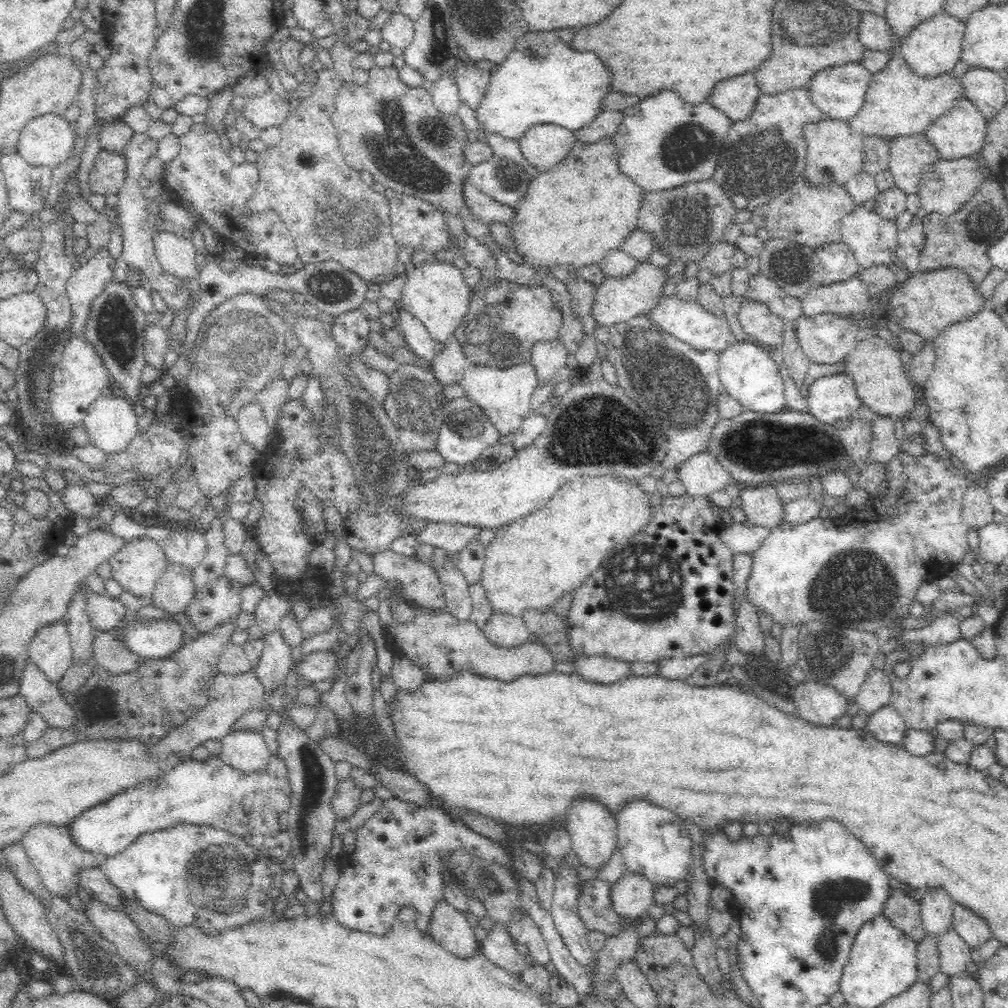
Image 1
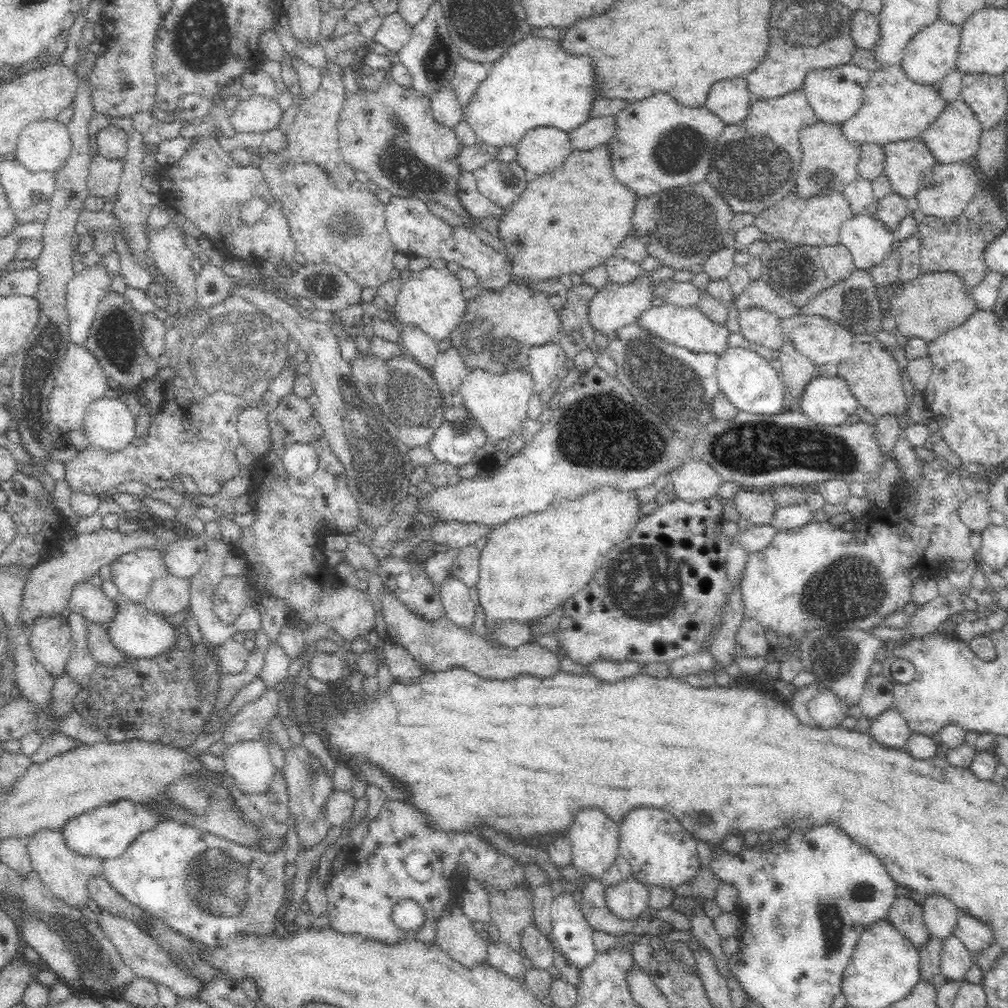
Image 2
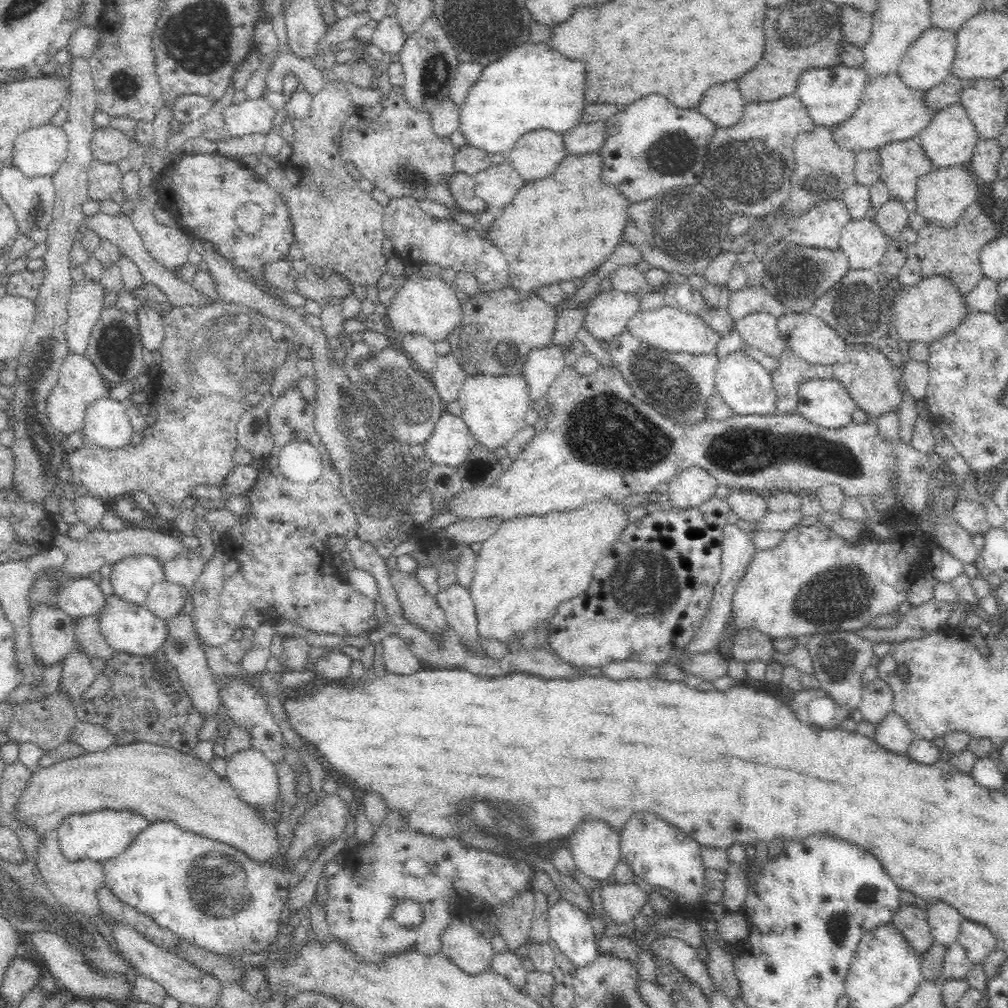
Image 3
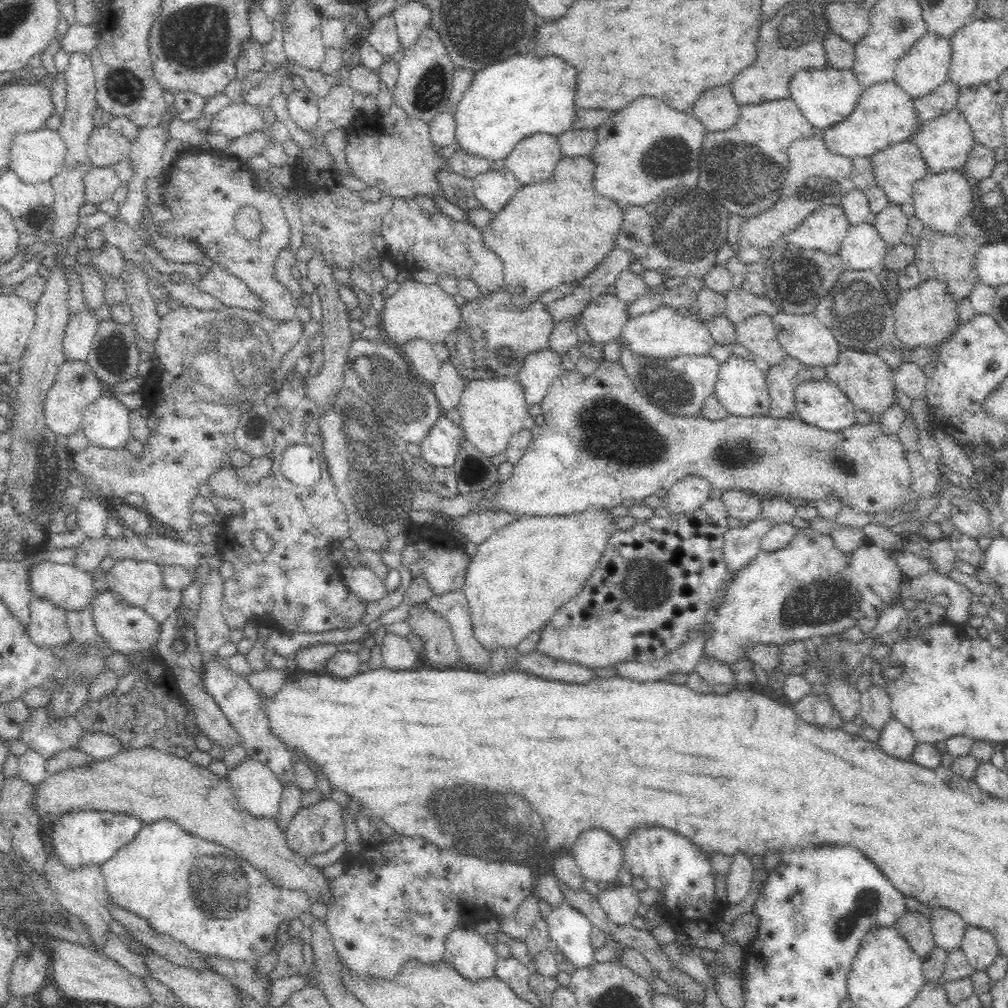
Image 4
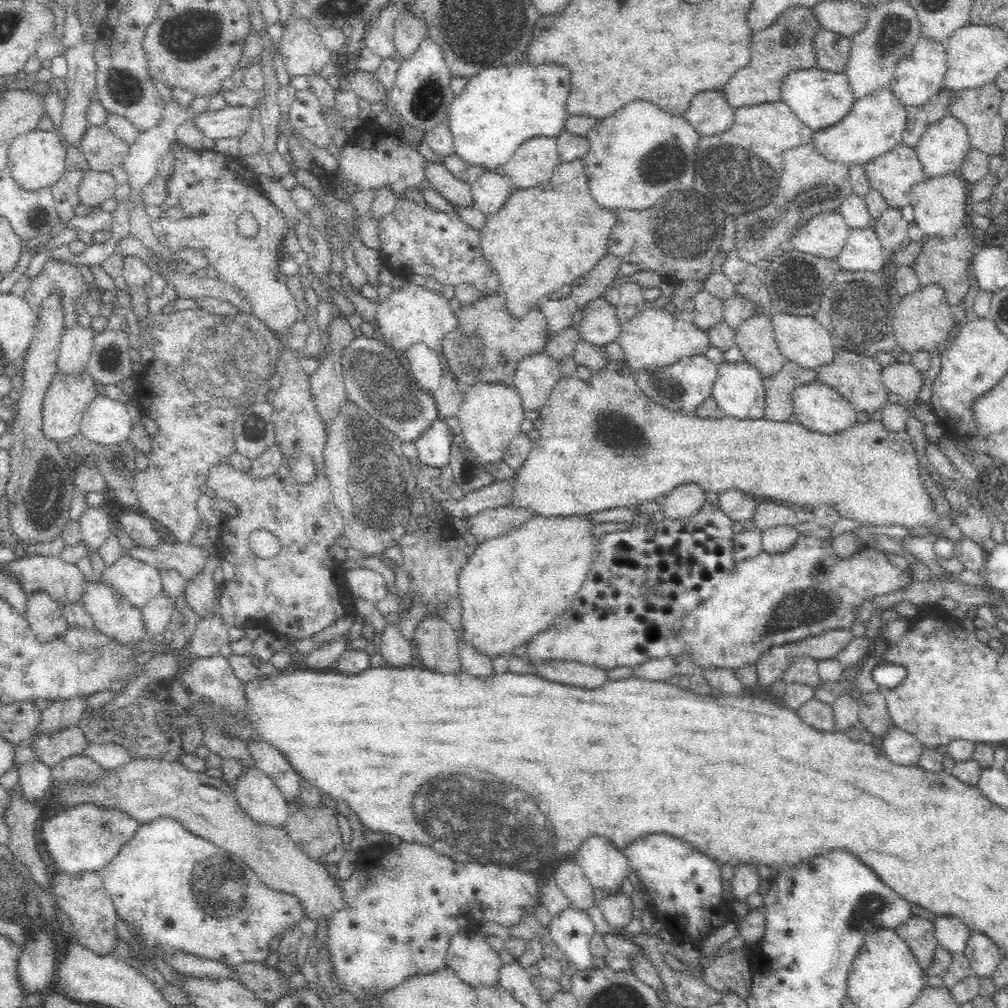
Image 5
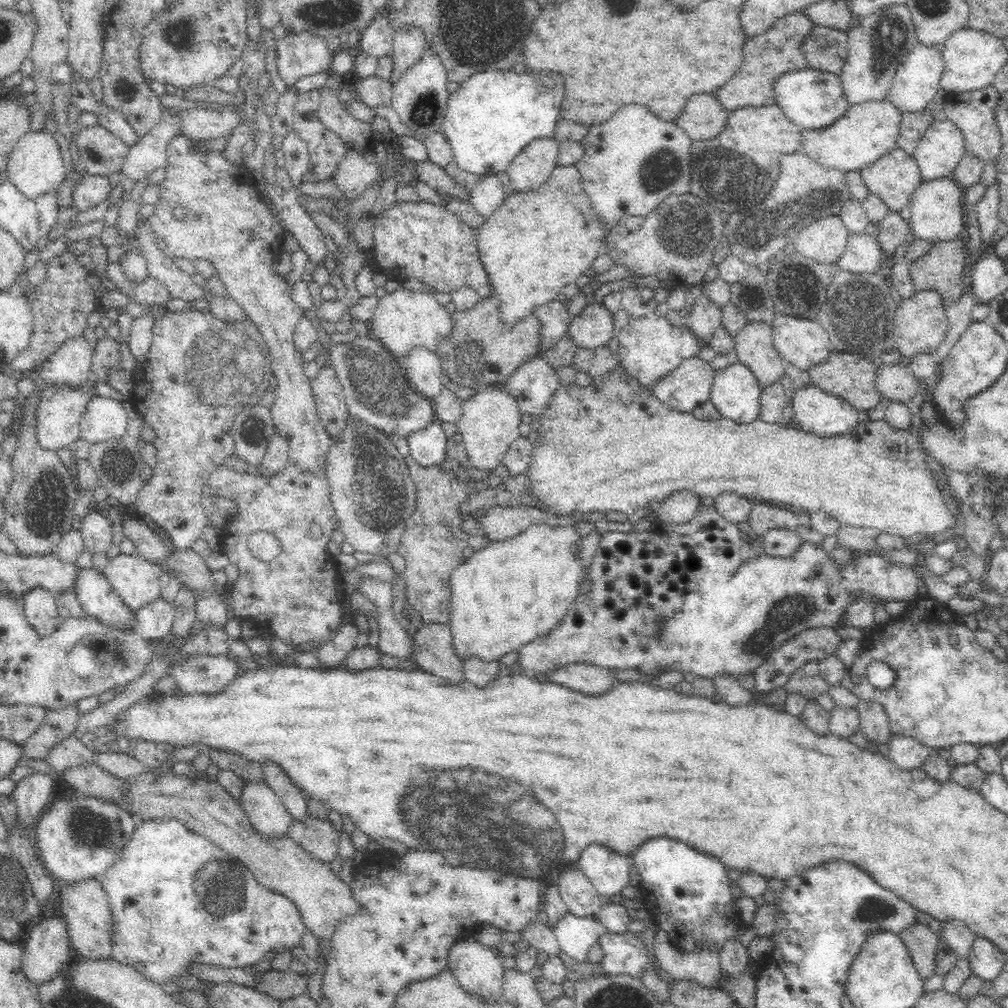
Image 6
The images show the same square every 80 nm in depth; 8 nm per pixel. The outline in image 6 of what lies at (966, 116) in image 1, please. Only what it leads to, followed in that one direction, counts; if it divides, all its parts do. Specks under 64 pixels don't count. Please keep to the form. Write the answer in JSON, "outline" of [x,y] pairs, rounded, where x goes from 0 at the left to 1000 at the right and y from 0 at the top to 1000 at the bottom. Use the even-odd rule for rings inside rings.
{"outline":[[[935,115],[919,128],[907,151],[917,180],[941,176],[960,151],[956,132],[941,117]]]}

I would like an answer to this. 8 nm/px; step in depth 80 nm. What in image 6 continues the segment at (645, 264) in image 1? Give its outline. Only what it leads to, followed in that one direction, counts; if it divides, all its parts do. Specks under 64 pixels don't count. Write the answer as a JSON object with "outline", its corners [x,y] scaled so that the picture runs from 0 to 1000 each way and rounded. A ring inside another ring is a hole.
{"outline":[[[590,297],[582,300],[576,311],[571,314],[563,331],[569,334],[572,343],[579,345],[601,344],[613,331],[609,313],[597,298]]]}

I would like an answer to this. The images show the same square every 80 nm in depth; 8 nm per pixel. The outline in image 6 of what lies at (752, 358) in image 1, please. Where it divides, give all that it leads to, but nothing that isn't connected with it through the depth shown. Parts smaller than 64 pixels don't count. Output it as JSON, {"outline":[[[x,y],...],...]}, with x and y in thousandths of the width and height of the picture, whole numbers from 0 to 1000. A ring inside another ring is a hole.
{"outline":[[[732,358],[709,369],[703,396],[716,414],[746,419],[755,410],[756,386],[746,366]]]}

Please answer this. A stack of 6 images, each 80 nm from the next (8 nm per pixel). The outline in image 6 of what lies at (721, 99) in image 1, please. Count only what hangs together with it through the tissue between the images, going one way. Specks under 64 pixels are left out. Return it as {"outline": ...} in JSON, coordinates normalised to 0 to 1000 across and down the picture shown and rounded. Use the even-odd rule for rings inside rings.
{"outline":[[[694,91],[683,96],[678,112],[670,120],[674,121],[675,125],[678,125],[688,139],[698,139],[708,137],[720,127],[724,112],[724,109],[716,105],[710,91]]]}

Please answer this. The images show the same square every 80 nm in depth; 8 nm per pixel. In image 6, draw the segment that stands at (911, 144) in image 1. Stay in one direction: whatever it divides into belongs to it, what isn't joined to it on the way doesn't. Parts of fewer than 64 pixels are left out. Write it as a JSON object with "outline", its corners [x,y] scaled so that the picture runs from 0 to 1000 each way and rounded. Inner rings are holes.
{"outline":[[[894,145],[856,165],[854,174],[882,209],[901,207],[905,190],[917,181],[908,154]]]}

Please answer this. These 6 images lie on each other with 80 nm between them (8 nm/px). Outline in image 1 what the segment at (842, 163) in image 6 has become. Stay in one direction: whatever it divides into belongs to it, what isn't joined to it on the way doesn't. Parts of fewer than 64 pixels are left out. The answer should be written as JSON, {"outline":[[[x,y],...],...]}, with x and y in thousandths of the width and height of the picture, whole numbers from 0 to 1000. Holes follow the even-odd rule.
{"outline":[[[887,52],[881,63],[866,72],[857,105],[853,111],[842,118],[849,129],[861,135],[893,135],[911,133],[932,116],[944,109],[948,100],[956,97],[954,74],[947,69],[934,70],[933,73],[913,73],[892,52]]]}

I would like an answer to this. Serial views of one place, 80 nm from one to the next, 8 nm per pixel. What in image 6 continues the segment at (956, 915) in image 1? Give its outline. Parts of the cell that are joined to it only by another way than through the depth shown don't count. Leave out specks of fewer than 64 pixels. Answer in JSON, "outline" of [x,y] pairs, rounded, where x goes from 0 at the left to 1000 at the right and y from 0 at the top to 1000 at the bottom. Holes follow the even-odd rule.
{"outline":[[[967,928],[958,950],[961,952],[963,963],[968,968],[975,973],[985,973],[990,968],[998,948],[980,931]]]}

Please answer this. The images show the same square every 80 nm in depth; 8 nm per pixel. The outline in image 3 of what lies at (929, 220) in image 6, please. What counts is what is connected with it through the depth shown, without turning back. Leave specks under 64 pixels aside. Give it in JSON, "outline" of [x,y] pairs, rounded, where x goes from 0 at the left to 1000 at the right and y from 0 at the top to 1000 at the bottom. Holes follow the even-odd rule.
{"outline":[[[960,163],[926,166],[919,173],[913,174],[907,197],[910,202],[909,210],[920,218],[935,221],[937,225],[947,224],[958,206],[971,196],[972,188],[973,181]]]}

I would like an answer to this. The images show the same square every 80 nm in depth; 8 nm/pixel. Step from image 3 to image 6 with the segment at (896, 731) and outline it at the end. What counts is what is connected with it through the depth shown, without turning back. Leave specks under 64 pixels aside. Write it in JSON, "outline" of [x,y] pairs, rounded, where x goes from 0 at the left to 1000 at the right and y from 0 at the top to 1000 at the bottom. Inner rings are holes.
{"outline":[[[886,727],[879,738],[881,738],[880,751],[897,764],[914,762],[917,752],[923,746],[923,743],[917,741],[909,732],[897,728]]]}

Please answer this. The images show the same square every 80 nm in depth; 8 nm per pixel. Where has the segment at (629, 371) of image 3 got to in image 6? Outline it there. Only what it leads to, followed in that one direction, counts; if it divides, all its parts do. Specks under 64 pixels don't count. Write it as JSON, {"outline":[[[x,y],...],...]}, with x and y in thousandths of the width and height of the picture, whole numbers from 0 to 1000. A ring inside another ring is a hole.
{"outline":[[[690,352],[679,355],[669,367],[637,383],[656,400],[675,409],[687,410],[703,396],[709,369],[704,359]]]}

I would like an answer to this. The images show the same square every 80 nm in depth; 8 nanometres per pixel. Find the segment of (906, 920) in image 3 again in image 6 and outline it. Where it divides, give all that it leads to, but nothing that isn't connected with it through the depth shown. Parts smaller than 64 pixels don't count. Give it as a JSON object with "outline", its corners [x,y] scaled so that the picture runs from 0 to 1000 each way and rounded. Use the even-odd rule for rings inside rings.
{"outline":[[[908,912],[891,928],[901,940],[913,968],[917,971],[926,967],[930,940],[934,937],[931,927],[920,916]]]}

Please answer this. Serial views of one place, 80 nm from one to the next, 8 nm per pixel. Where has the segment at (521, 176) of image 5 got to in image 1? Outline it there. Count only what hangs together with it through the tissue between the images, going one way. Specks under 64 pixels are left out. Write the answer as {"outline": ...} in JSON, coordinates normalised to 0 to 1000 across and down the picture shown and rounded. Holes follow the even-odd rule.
{"outline":[[[534,121],[514,139],[521,157],[540,171],[560,159],[573,137],[569,130],[553,123]]]}

